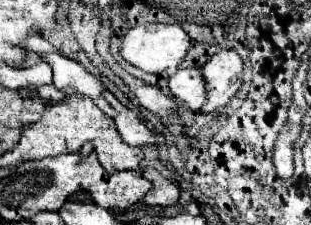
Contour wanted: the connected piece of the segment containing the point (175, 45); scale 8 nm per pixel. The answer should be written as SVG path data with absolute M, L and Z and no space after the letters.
M145 23L129 29L129 33L123 35L121 57L147 73L159 75L163 71L175 71L179 63L185 59L189 47L191 47L191 37L183 31L183 27L165 25L165 23Z

